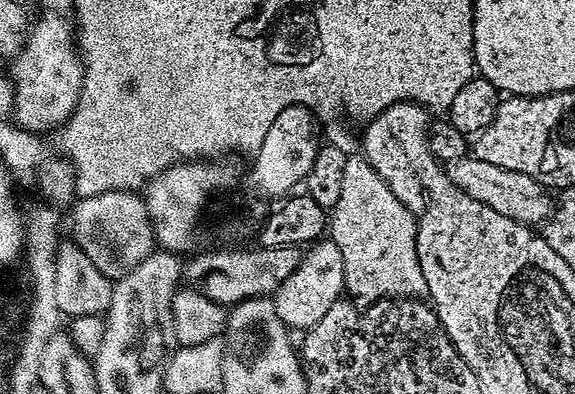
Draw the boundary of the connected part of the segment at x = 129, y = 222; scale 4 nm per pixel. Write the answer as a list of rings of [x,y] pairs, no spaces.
[[[126,189],[106,190],[97,196],[79,198],[71,212],[70,237],[109,279],[125,276],[156,249],[147,203],[142,197],[134,198]]]

